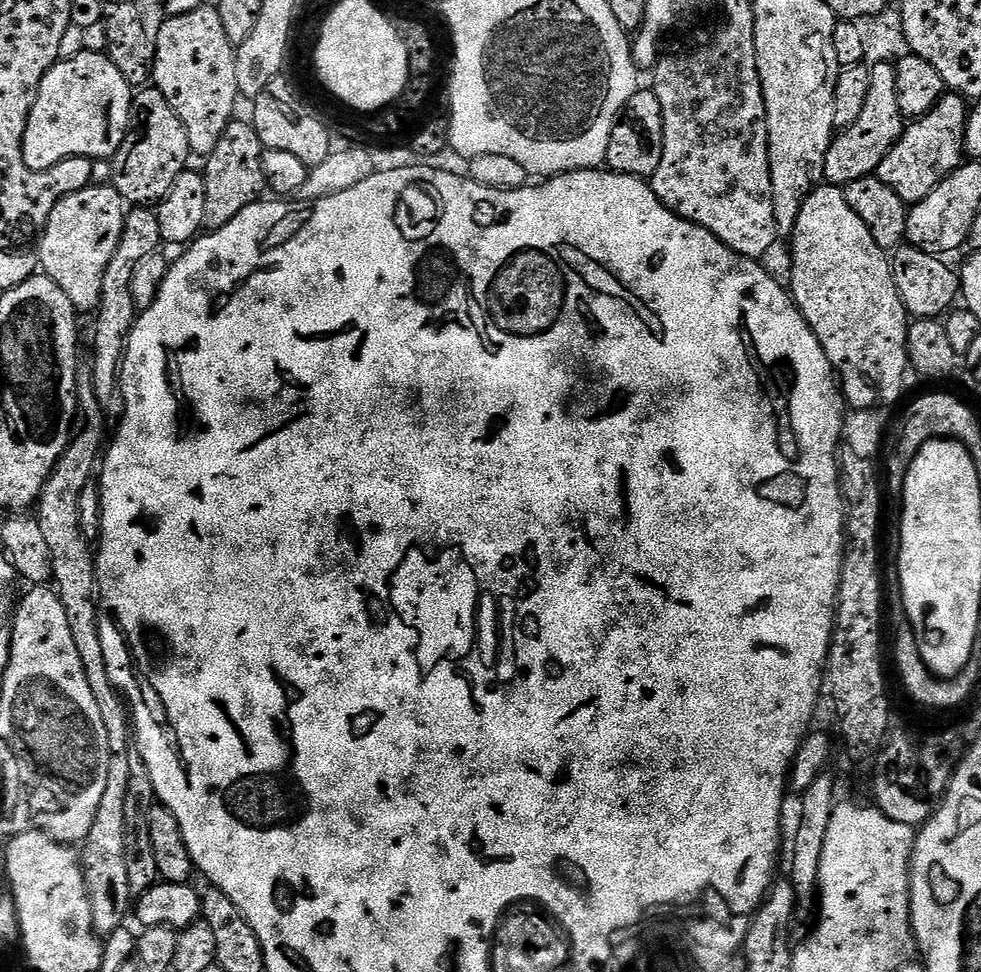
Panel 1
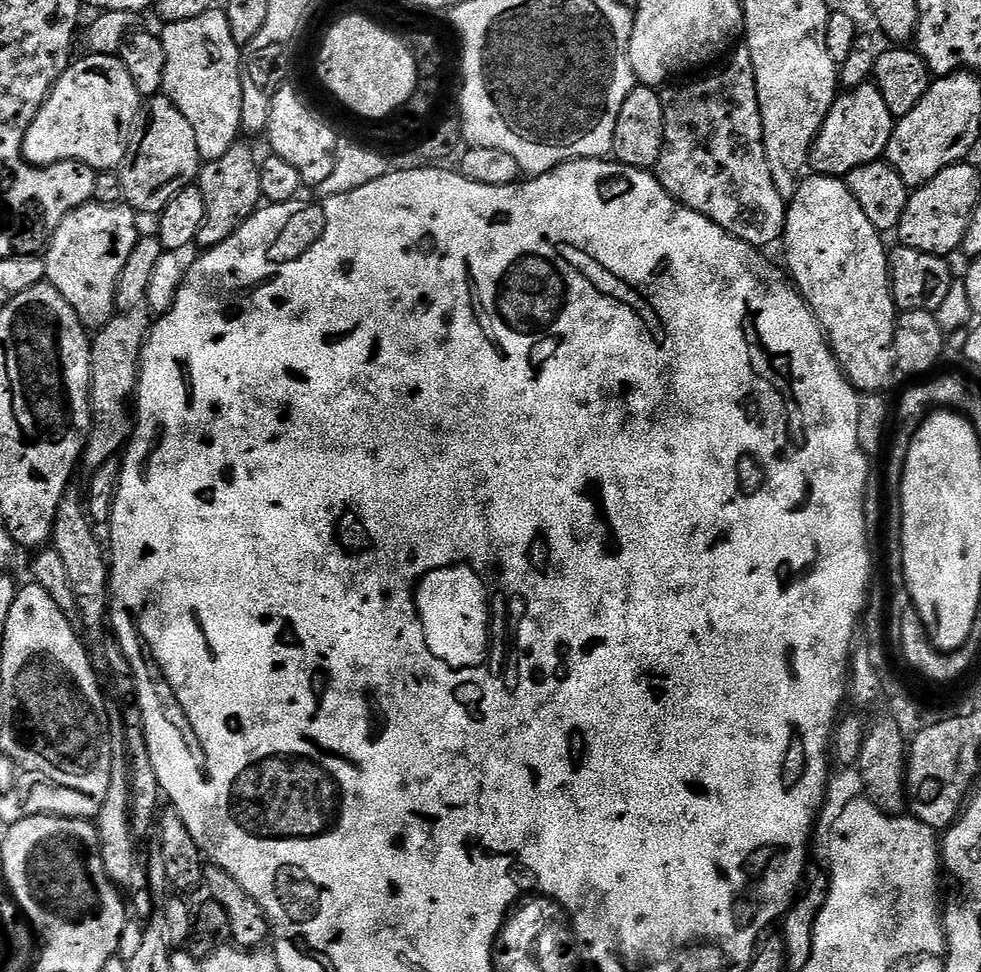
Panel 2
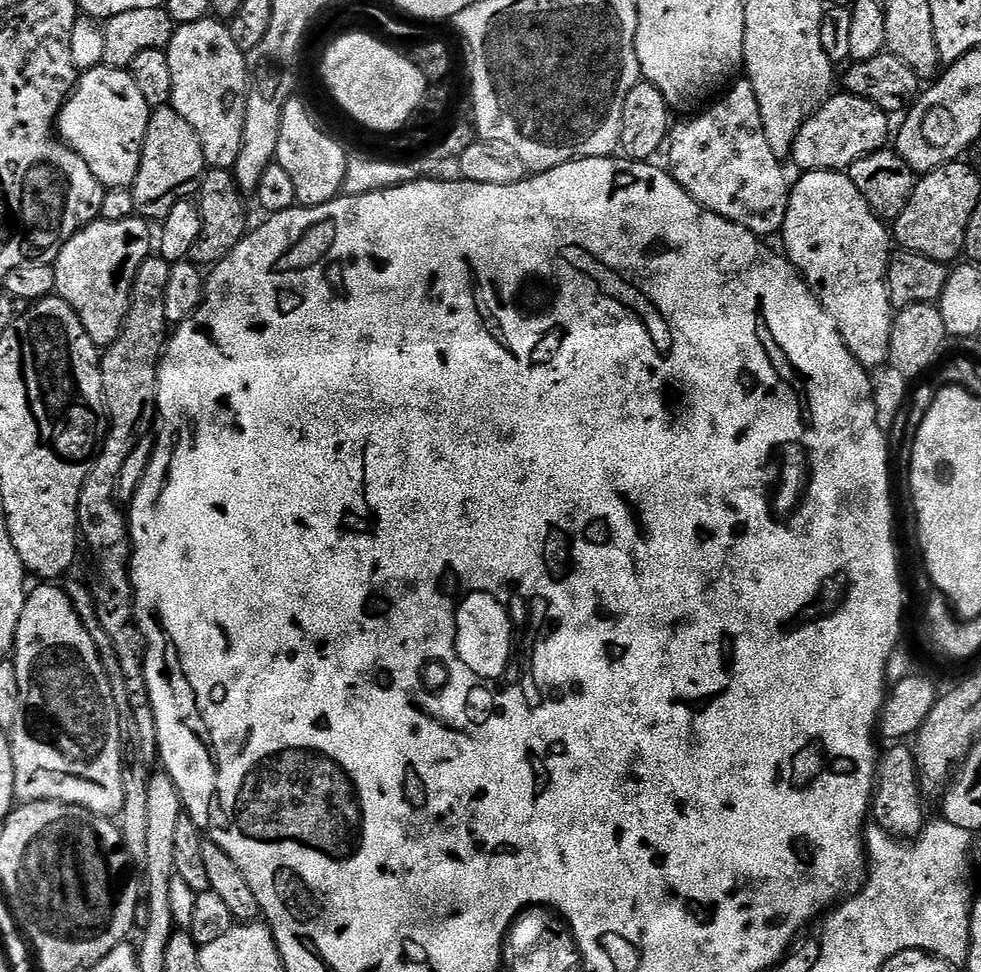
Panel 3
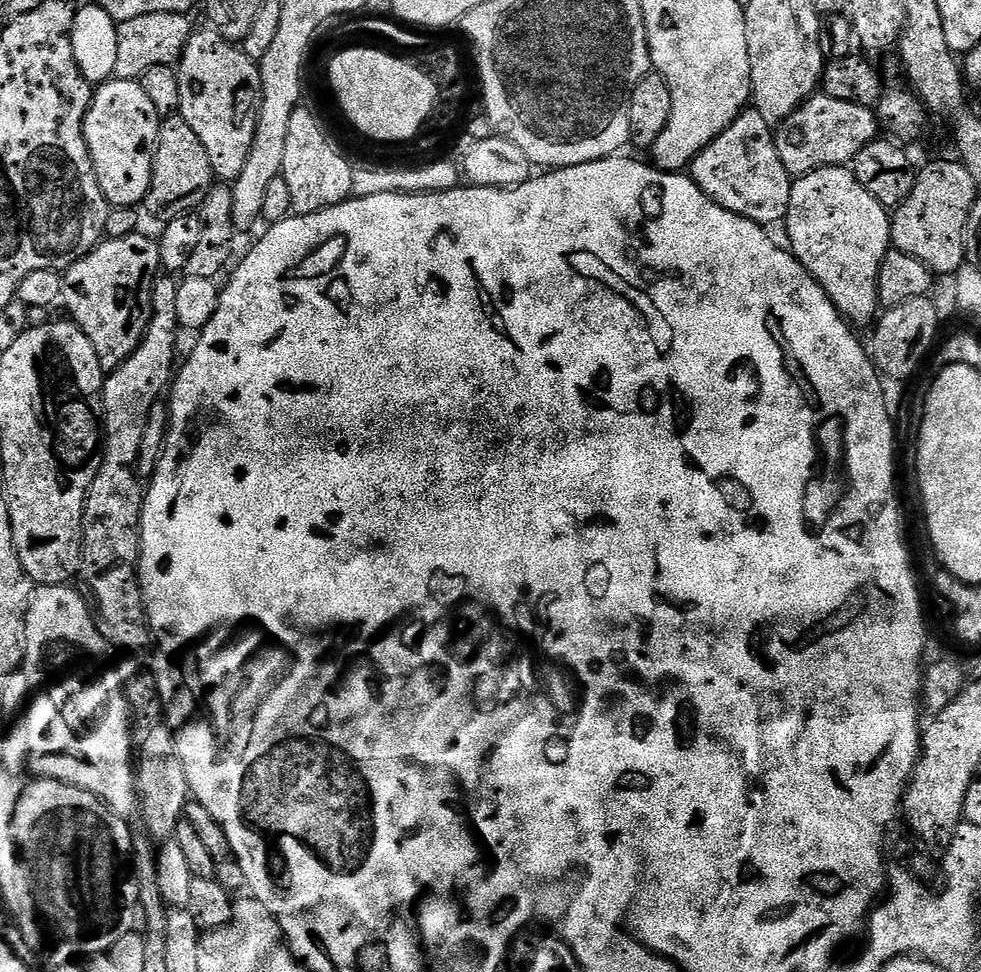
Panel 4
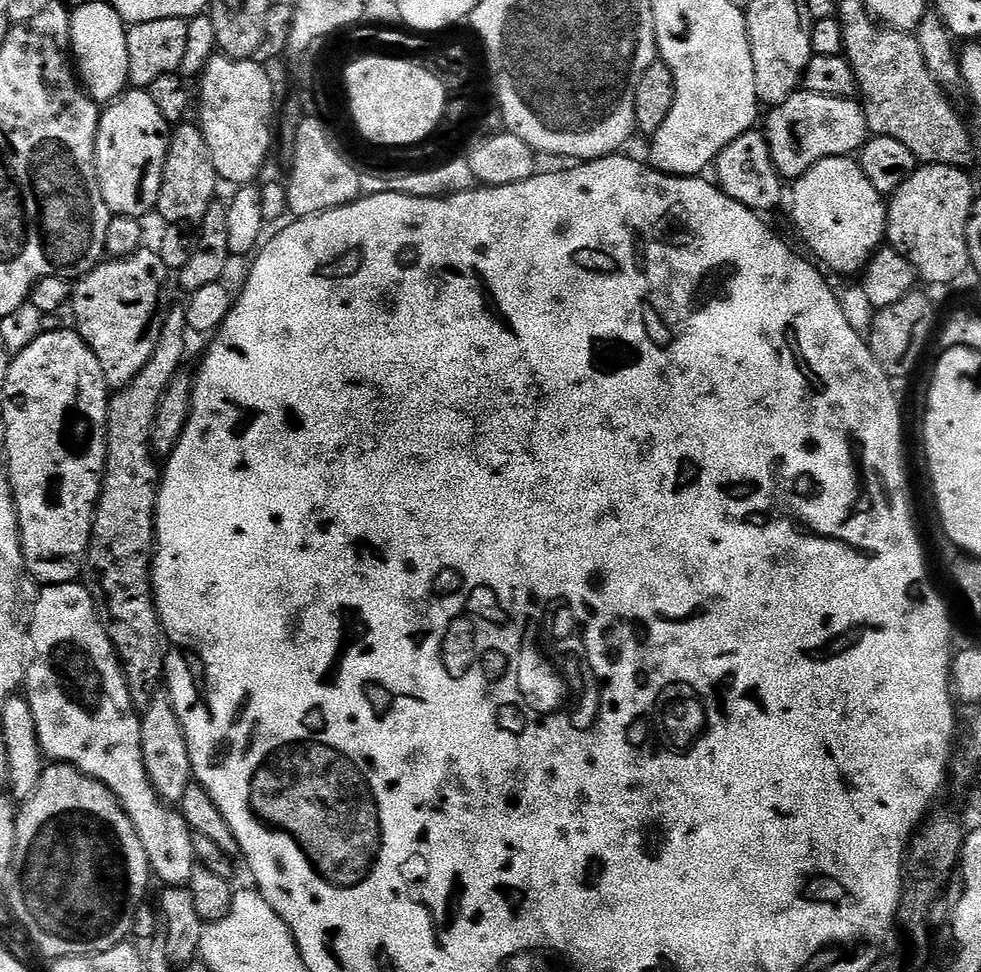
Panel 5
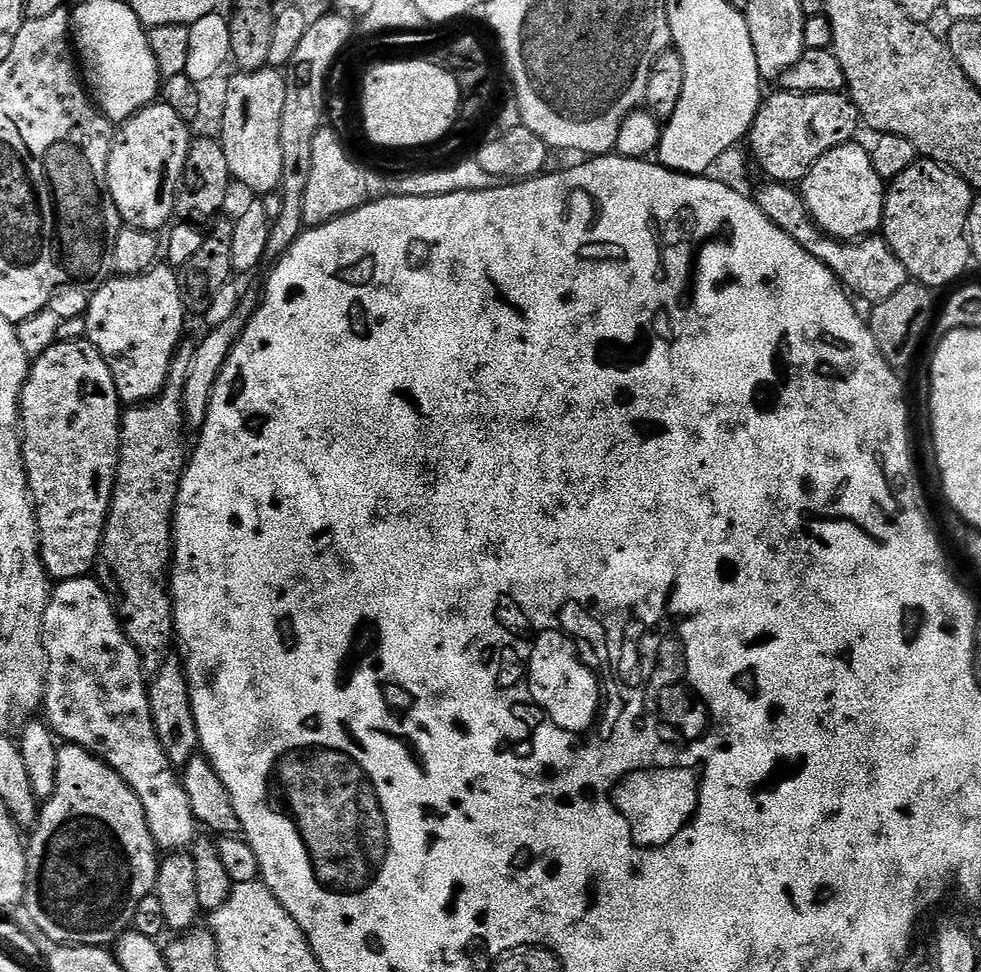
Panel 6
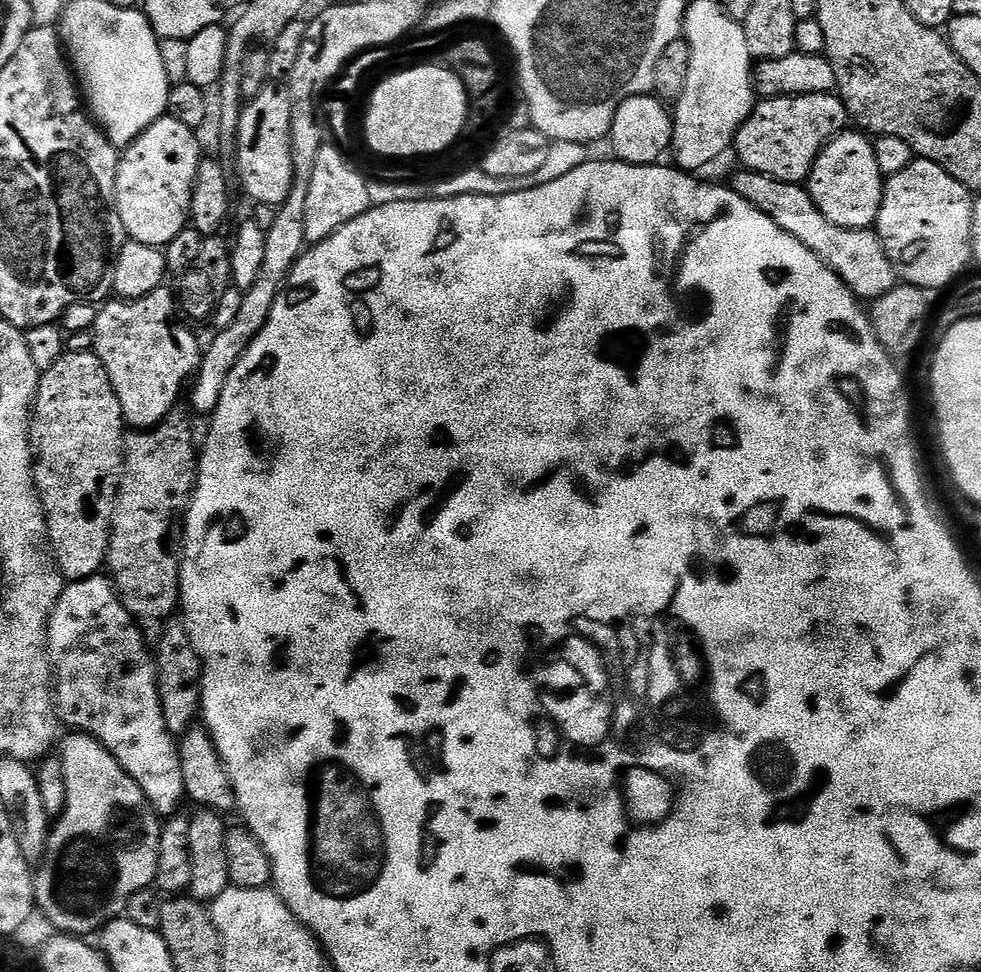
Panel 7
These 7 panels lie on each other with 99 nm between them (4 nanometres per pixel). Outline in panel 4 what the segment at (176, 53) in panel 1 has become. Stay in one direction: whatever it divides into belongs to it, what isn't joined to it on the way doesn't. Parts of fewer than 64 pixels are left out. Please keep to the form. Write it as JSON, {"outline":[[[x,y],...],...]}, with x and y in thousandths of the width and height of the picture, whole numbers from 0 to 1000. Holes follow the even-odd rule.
{"outline":[[[200,31],[190,43],[181,73],[186,93],[181,117],[210,150],[217,182],[224,187],[238,187],[244,183],[259,150],[268,97],[264,65],[255,61],[248,48],[219,31]]]}

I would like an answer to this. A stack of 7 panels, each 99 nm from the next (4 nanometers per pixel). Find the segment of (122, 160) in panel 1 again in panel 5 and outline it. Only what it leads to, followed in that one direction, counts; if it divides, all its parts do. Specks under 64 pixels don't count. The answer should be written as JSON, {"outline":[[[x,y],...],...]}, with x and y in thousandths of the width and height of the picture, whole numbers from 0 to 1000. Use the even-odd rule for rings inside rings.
{"outline":[[[189,126],[178,129],[171,149],[171,166],[167,172],[165,195],[158,217],[175,233],[192,233],[195,226],[204,228],[221,205],[222,182],[218,175],[218,163],[214,163],[214,150],[210,148],[203,127]]]}

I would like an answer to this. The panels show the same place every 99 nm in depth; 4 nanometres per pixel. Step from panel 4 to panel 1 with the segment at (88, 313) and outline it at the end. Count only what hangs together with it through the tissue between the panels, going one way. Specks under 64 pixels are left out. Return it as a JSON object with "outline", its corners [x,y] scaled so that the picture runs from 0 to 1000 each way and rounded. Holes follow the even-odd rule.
{"outline":[[[95,187],[89,193],[62,202],[49,218],[39,243],[39,248],[41,247],[39,276],[44,283],[51,285],[56,290],[59,298],[63,298],[63,302],[67,302],[67,307],[71,307],[78,322],[91,321],[94,323],[101,318],[104,286],[108,282],[108,274],[122,248],[127,221],[128,208],[122,203],[120,195],[110,187],[106,187],[106,189]]]}

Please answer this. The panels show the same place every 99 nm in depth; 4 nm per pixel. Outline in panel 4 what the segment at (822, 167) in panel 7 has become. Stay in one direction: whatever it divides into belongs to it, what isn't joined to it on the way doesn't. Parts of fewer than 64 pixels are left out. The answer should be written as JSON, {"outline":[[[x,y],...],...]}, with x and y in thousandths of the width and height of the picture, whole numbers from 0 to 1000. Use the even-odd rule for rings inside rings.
{"outline":[[[867,172],[835,173],[834,175],[824,177],[822,180],[814,182],[814,184],[808,188],[807,199],[805,200],[805,212],[803,213],[803,221],[801,223],[801,231],[802,230],[804,247],[802,250],[805,252],[807,262],[810,263],[812,270],[842,298],[846,311],[853,317],[856,324],[865,331],[885,328],[888,330],[890,326],[894,324],[895,318],[897,317],[897,303],[895,302],[895,282],[897,281],[897,275],[903,265],[903,261],[909,255],[909,228],[906,215],[899,213],[895,208],[895,204],[891,204],[891,200],[887,200],[887,195],[883,195],[883,191],[879,191],[879,187],[875,187],[873,178]]]}

